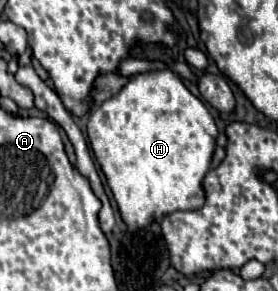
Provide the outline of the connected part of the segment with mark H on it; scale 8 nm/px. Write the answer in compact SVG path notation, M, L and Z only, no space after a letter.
M171 69L147 71L131 77L125 87L111 99L103 101L97 111L89 115L87 137L95 153L101 171L105 173L107 185L119 205L121 217L127 227L141 229L153 219L161 219L167 213L197 209L203 205L201 181L209 171L209 163L215 149L217 125L209 109L183 85L183 81Z

